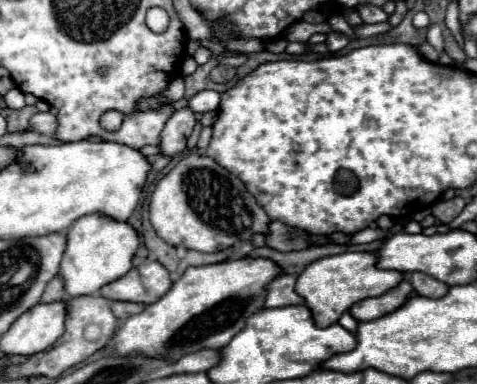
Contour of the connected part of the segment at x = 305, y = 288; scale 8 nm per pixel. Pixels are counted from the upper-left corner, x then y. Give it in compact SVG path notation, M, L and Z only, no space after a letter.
M344 252L336 256L326 256L312 262L296 282L296 292L306 300L308 308L318 326L326 328L340 320L344 312L350 310L360 300L382 296L404 280L404 272L396 270L378 270L374 266L374 252Z

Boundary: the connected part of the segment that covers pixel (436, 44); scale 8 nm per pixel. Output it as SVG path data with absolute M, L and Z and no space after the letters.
M432 24L428 28L428 44L438 52L442 54L444 52L444 38L442 38L442 26L438 24Z

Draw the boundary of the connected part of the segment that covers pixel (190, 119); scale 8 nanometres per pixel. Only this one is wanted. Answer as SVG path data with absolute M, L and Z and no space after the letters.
M190 108L176 110L170 120L166 122L162 136L160 136L160 148L166 156L176 156L182 150L186 150L186 140L192 134L196 124L196 116Z

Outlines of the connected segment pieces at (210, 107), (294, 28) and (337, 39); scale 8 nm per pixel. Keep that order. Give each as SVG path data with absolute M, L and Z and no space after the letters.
M202 90L198 92L196 96L190 98L190 104L188 104L194 112L216 112L218 106L220 106L220 94L214 92L214 90Z
M296 22L292 24L286 32L284 32L284 38L288 42L302 42L306 44L310 40L312 34L318 34L318 32L328 32L330 26L328 22L326 24L308 24L308 22Z
M330 32L330 34L328 34L328 40L326 40L330 52L338 52L338 50L342 50L348 42L350 42L350 38L348 38L346 34L340 34L340 32Z

